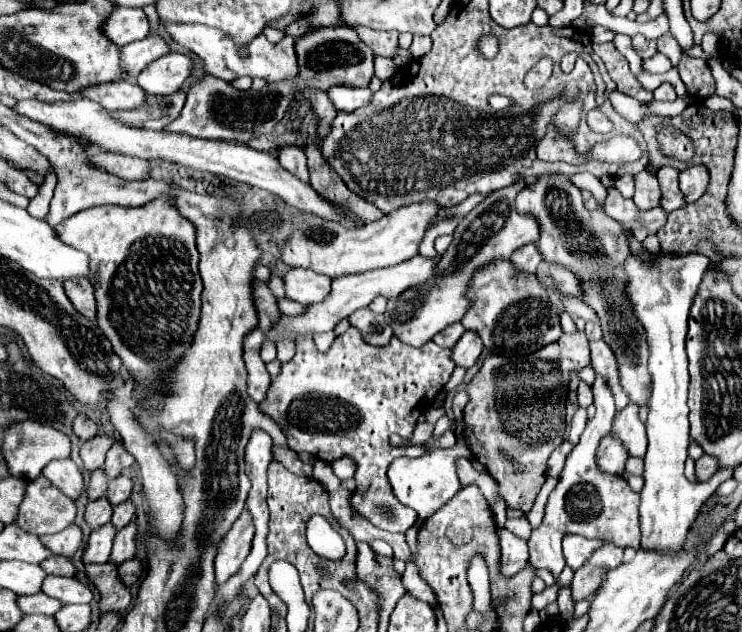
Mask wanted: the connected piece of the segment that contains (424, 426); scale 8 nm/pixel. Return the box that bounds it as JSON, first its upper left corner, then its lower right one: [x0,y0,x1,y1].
[409,423,433,443]

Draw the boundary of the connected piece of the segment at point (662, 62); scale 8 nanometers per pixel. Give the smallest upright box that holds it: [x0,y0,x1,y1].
[643,53,671,71]

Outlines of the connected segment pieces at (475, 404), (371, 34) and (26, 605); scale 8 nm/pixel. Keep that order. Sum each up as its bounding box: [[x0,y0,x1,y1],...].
[[463,331,589,513],[355,27,397,59],[17,593,61,615]]

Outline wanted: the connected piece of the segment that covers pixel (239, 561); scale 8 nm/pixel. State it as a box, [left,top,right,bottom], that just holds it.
[215,509,253,585]

